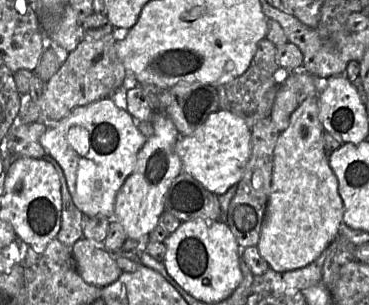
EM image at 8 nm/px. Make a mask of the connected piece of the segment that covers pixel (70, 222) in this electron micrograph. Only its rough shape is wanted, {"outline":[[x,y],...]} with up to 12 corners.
{"outline":[[61,166],[62,222],[56,239],[72,247],[83,238],[83,213],[73,203]]}

